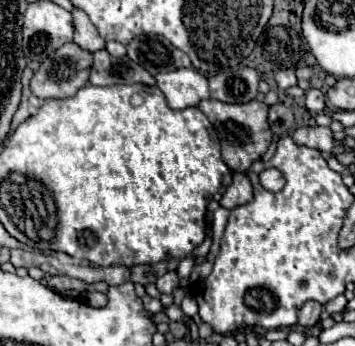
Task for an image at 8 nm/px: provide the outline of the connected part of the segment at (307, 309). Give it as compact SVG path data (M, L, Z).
M306 302L298 312L298 324L304 328L316 326L320 322L320 312L322 312L322 306L318 302Z

